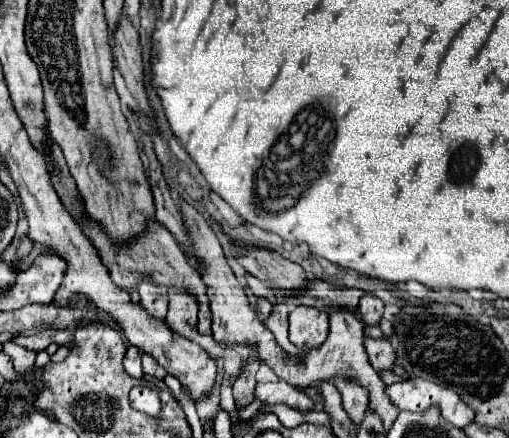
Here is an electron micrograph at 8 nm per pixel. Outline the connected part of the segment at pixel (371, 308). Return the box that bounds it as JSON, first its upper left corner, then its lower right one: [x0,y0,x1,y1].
[360,293,384,325]

